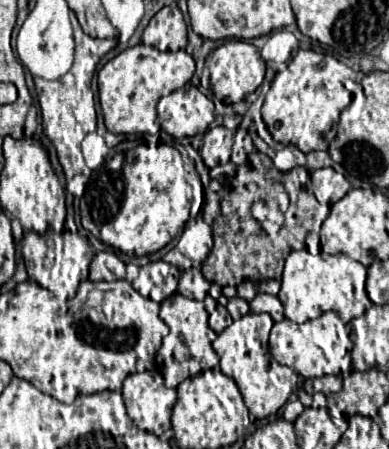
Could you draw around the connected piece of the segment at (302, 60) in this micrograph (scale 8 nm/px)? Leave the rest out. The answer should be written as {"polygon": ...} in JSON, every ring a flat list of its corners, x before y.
{"polygon":[[300,49,288,67,280,71,262,105,262,117,274,141,296,145,302,153,326,151,336,135,338,117,352,101,352,93,344,87,346,79,354,81,354,71,330,55]]}

